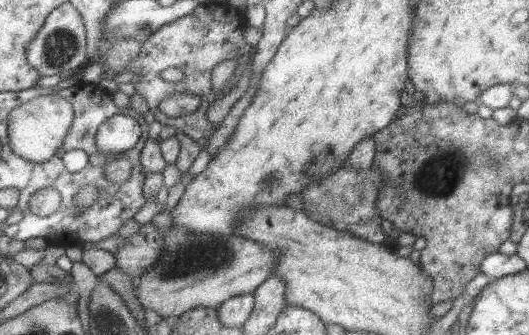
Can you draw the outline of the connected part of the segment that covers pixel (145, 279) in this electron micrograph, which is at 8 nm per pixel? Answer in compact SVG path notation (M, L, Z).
M174 227L166 232L166 241L164 245L164 253L160 257L159 264L153 266L151 271L148 271L142 275L138 280L136 280L136 292L138 292L138 299L141 305L144 305L147 314L154 315L156 318L166 318L166 317L180 317L184 313L189 312L191 309L196 308L216 308L220 307L225 301L230 298L241 296L242 294L255 292L260 285L264 284L266 280L269 280L274 276L274 271L276 271L279 262L281 261L281 254L278 250L272 250L272 248L260 244L256 240L248 239L240 235L204 235L204 233L190 233L182 227Z

